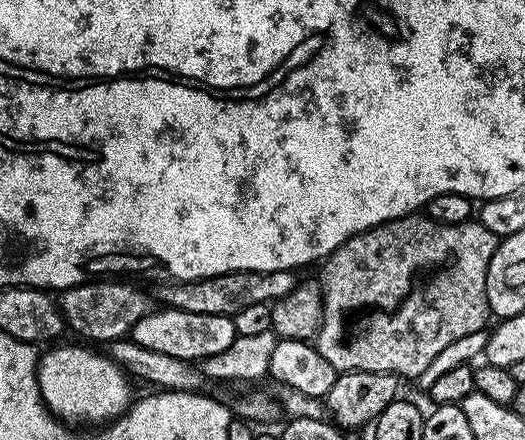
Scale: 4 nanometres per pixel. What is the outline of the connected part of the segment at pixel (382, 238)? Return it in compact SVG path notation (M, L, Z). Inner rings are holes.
M410 215L394 221L385 221L373 229L347 239L334 253L324 258L320 266L322 267L319 280L323 291L323 323L315 338L319 355L323 355L323 359L327 359L327 363L331 363L331 367L335 367L338 373L371 371L372 373L394 373L398 379L405 379L405 377L417 379L445 347L450 346L457 339L462 339L465 335L471 335L472 332L486 328L485 320L490 320L491 317L487 303L487 271L498 244L499 239L494 233L487 231L487 227L483 227L480 220L470 219L458 225L448 225L435 223L424 215Z

